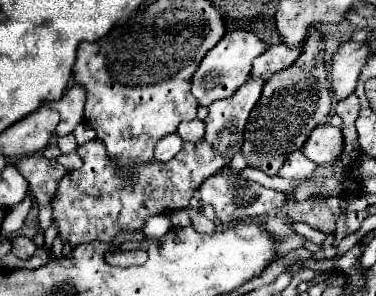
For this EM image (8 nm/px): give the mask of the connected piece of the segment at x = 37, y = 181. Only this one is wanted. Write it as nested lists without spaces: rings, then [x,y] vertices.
[[[41,154],[25,156],[17,160],[17,170],[27,178],[29,190],[35,194],[39,204],[39,224],[41,228],[51,226],[51,202],[57,190],[57,182],[65,176],[65,168],[57,160],[47,160]]]

